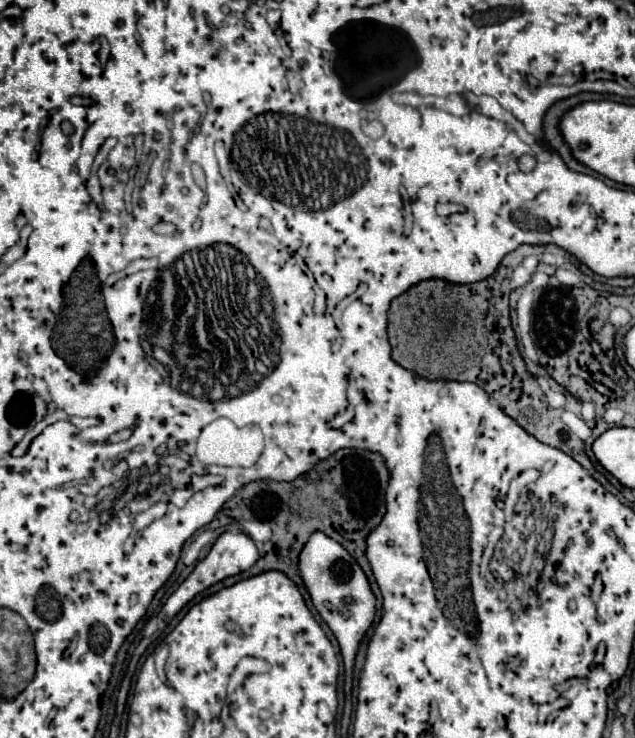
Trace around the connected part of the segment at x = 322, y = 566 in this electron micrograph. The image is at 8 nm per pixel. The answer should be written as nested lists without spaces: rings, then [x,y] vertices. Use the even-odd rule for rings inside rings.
[[[317,531],[312,533],[312,537],[306,541],[304,549],[300,551],[300,565],[298,565],[300,579],[304,581],[312,605],[316,607],[318,615],[322,621],[332,629],[334,637],[338,639],[340,653],[344,659],[344,683],[346,683],[346,695],[350,697],[350,687],[352,687],[352,667],[354,667],[354,657],[360,639],[368,631],[368,627],[374,621],[374,611],[376,611],[376,599],[372,595],[370,583],[360,569],[360,565],[354,561],[354,557],[336,541],[332,541],[328,535]]]

